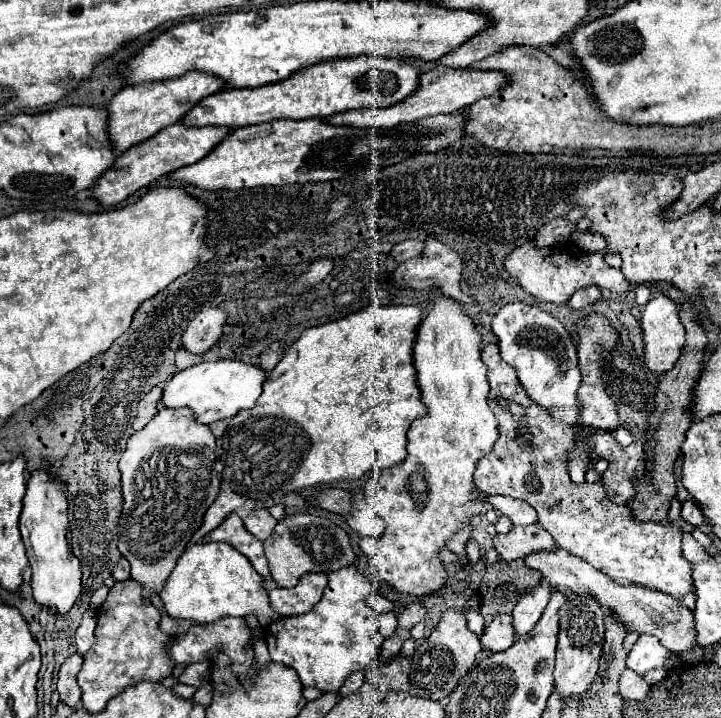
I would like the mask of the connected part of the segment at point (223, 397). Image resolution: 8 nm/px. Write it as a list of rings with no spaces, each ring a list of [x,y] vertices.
[[[204,361],[200,365],[194,365],[186,371],[174,373],[174,377],[166,383],[162,403],[164,407],[190,407],[196,413],[196,419],[200,423],[214,423],[218,419],[234,417],[242,409],[252,409],[256,405],[256,399],[262,393],[262,385],[266,381],[268,371],[264,371],[258,365],[242,363],[242,361]]]

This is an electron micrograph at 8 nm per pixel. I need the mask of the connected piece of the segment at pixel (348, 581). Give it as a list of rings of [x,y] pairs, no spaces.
[[[354,565],[330,573],[328,587],[312,611],[268,625],[266,645],[272,661],[296,669],[304,687],[338,691],[350,673],[374,663],[381,652],[378,617],[368,605],[372,593],[374,585]]]

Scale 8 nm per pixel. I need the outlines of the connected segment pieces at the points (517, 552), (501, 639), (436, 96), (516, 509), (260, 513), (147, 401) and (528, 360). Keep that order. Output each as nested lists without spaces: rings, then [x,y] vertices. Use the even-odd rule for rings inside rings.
[[[540,525],[512,527],[506,535],[496,535],[492,543],[504,561],[524,559],[526,555],[542,549],[556,549],[556,543],[548,537],[548,533],[544,533],[544,529],[540,529]]]
[[[498,615],[480,635],[480,641],[490,651],[506,651],[514,643],[514,627],[510,615]]]
[[[436,67],[434,71],[422,73],[420,75],[420,85],[416,87],[416,91],[410,97],[406,97],[404,101],[400,101],[400,103],[396,103],[392,107],[384,107],[384,109],[368,109],[368,107],[362,107],[362,109],[356,109],[356,111],[350,109],[348,113],[336,113],[336,117],[326,117],[324,121],[328,121],[330,125],[356,127],[356,129],[368,129],[368,127],[392,129],[392,127],[402,125],[402,123],[420,121],[424,117],[448,115],[448,113],[462,111],[464,107],[472,105],[474,101],[492,95],[504,83],[506,83],[506,77],[500,71],[468,71],[468,69]]]
[[[480,491],[478,497],[484,499],[484,503],[494,505],[498,511],[508,515],[514,525],[536,523],[536,511],[532,511],[526,501],[516,501],[512,497],[500,497],[500,495],[488,495],[488,493],[482,493],[482,491]]]
[[[256,509],[254,513],[250,513],[244,519],[244,527],[248,529],[248,533],[252,533],[256,539],[266,541],[268,535],[272,535],[274,527],[276,527],[276,519],[268,513],[268,509]]]
[[[154,387],[154,389],[138,403],[138,417],[136,417],[136,421],[134,421],[134,431],[140,431],[140,429],[158,413],[160,393],[162,393],[162,387]]]
[[[510,303],[502,307],[500,313],[494,317],[492,331],[500,341],[502,359],[516,369],[518,379],[524,385],[526,393],[536,403],[550,409],[554,417],[558,417],[568,425],[576,425],[580,431],[582,421],[580,421],[576,389],[582,379],[578,371],[576,345],[570,333],[564,329],[564,325],[536,305]]]

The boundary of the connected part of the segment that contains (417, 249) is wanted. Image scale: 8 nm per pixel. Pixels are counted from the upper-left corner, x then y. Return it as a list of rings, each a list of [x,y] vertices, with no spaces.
[[[406,239],[406,241],[402,241],[402,243],[398,243],[392,251],[390,251],[390,255],[396,259],[396,261],[408,261],[408,259],[412,259],[412,257],[418,257],[422,251],[424,251],[424,241],[420,241],[420,239]]]

